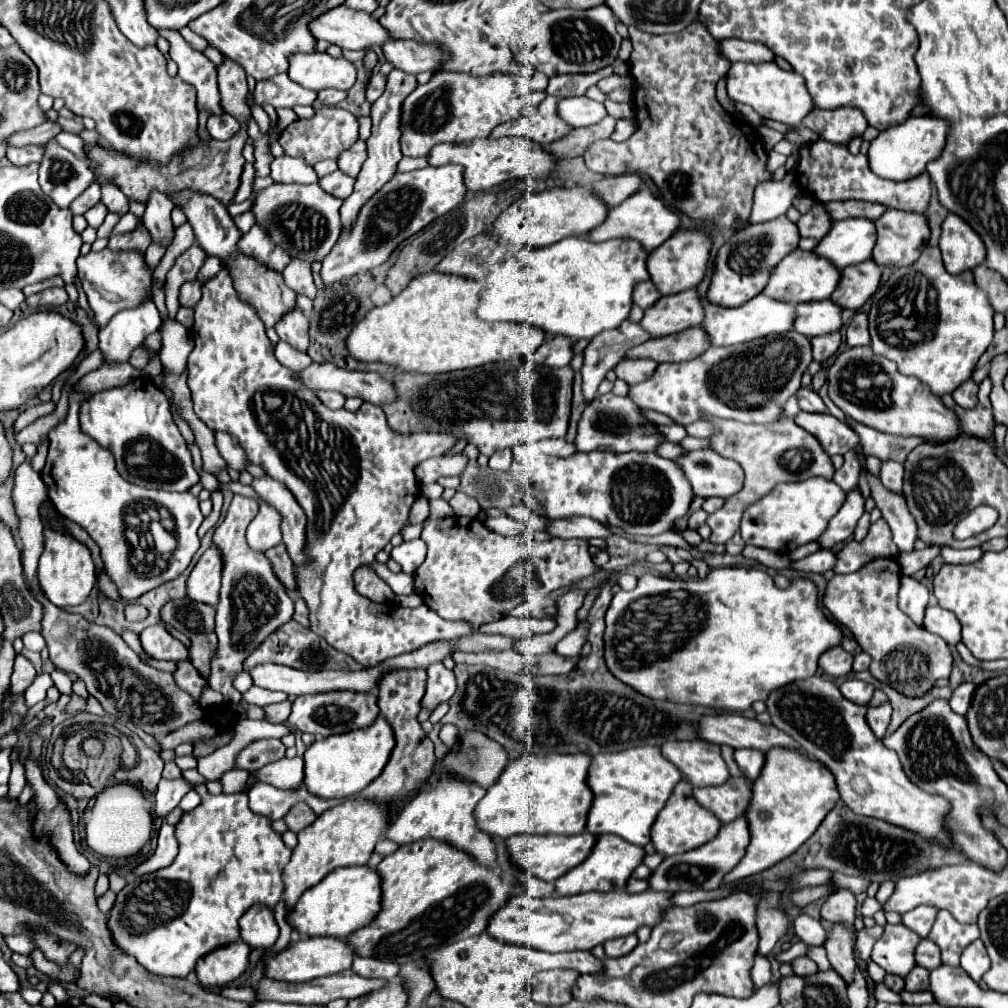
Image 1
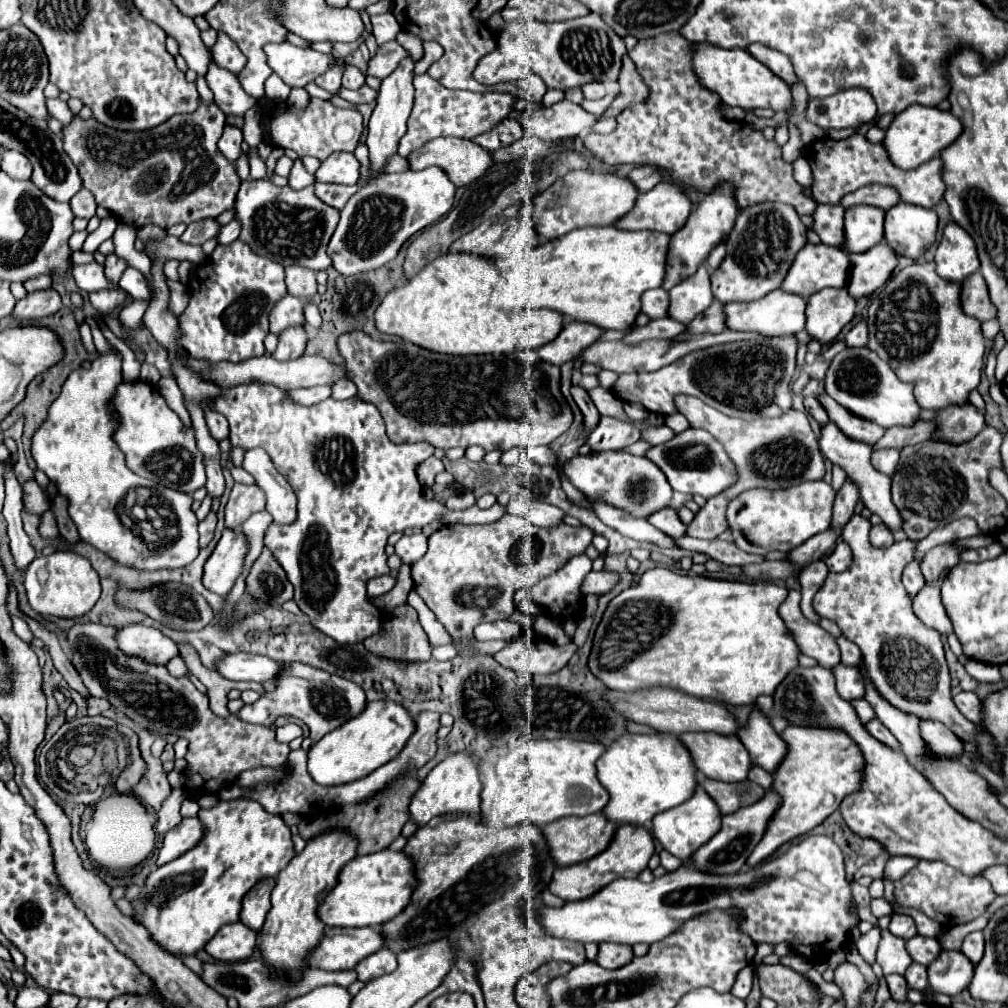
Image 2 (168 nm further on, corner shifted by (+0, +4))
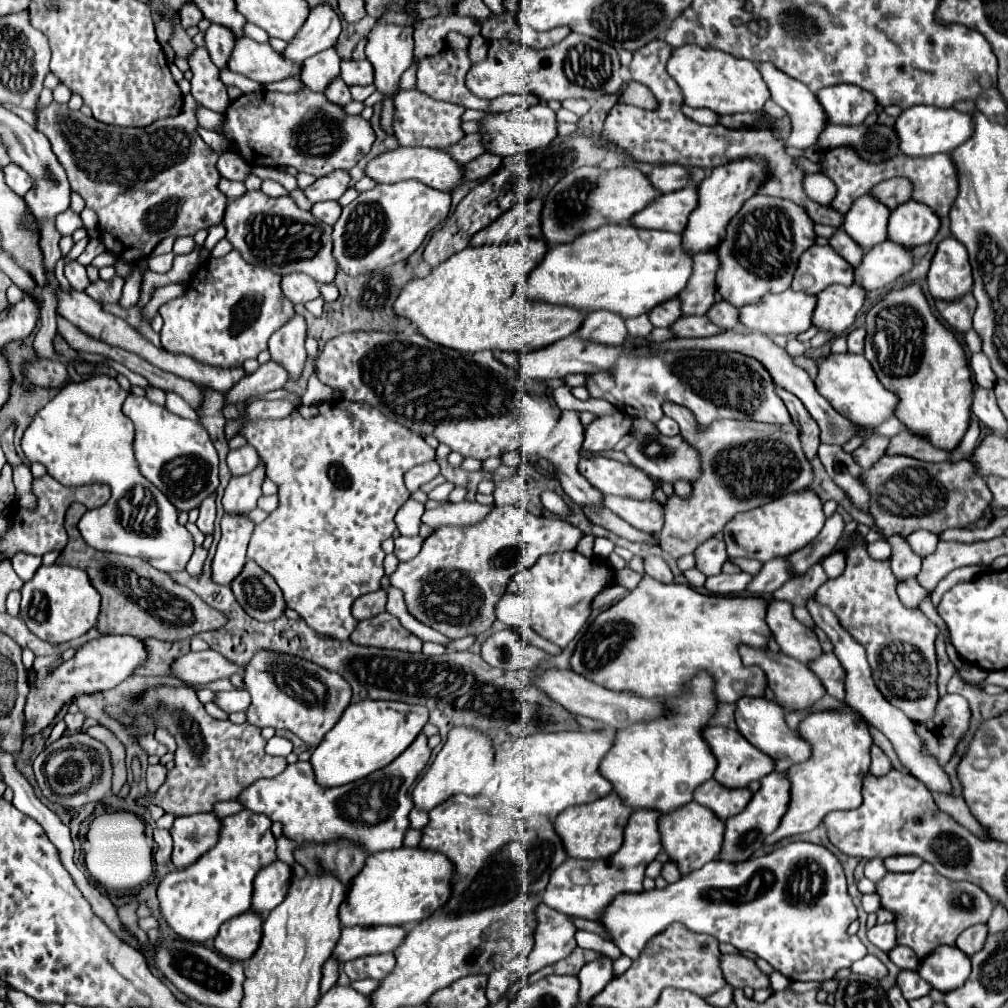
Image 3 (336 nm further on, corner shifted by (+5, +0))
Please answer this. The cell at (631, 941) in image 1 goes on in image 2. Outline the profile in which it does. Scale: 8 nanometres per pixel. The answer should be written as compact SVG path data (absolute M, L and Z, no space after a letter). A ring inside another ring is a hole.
M599 945L595 963L605 969L619 969L631 963L631 959L633 959L633 951L629 945Z

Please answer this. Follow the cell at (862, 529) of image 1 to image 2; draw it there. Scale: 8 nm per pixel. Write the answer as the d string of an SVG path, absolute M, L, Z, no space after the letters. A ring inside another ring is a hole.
M853 515L845 525L841 539L851 548L853 562L847 571L827 575L813 599L813 609L821 617L835 621L841 633L861 649L871 681L891 705L917 715L919 719L941 721L963 741L975 737L979 741L979 751L993 759L993 771L999 771L999 755L991 747L991 739L985 733L979 733L951 701L951 677L941 633L915 617L911 597L903 589L901 571L915 557L917 541L905 539L893 543L889 549L875 548L869 540L870 529L870 521L861 515Z

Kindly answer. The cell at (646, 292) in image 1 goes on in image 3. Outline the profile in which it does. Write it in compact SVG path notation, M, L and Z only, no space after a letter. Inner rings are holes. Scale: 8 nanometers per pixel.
M670 299L670 301L664 301L662 305L656 305L648 317L652 321L654 327L668 327L670 323L674 323L678 317L680 317L680 301L678 299Z

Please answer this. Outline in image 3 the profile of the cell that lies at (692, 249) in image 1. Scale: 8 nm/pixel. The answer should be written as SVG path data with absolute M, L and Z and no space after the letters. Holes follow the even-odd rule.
M746 157L716 167L698 187L698 199L700 199L698 207L694 209L694 213L690 213L688 225L682 233L682 247L686 249L686 253L696 255L702 249L716 249L718 243L722 241L722 231L726 229L730 219L740 211L742 203L756 193L758 183L762 183L764 177L766 177L766 163L760 157Z

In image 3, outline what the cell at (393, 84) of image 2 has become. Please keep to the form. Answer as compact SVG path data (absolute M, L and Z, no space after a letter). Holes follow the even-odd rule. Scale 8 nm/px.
M376 25L370 35L368 35L368 45L366 45L366 57L374 65L374 87L384 95L382 101L382 113L380 113L380 125L388 135L394 135L392 123L394 123L394 97L398 95L398 83L402 73L410 67L414 55L414 29L412 27L402 27L402 25Z

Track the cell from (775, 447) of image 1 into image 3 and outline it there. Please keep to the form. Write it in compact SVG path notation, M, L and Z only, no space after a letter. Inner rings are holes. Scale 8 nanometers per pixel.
M666 401L662 411L680 425L680 435L702 453L704 467L700 485L692 487L692 495L688 499L672 495L664 507L666 523L658 535L658 541L662 551L674 559L694 553L700 543L720 533L736 513L760 507L782 497L784 493L802 491L810 487L814 479L812 465L802 453L798 427L794 423L768 425L756 421L720 419L702 429L694 421L694 413L686 407Z

